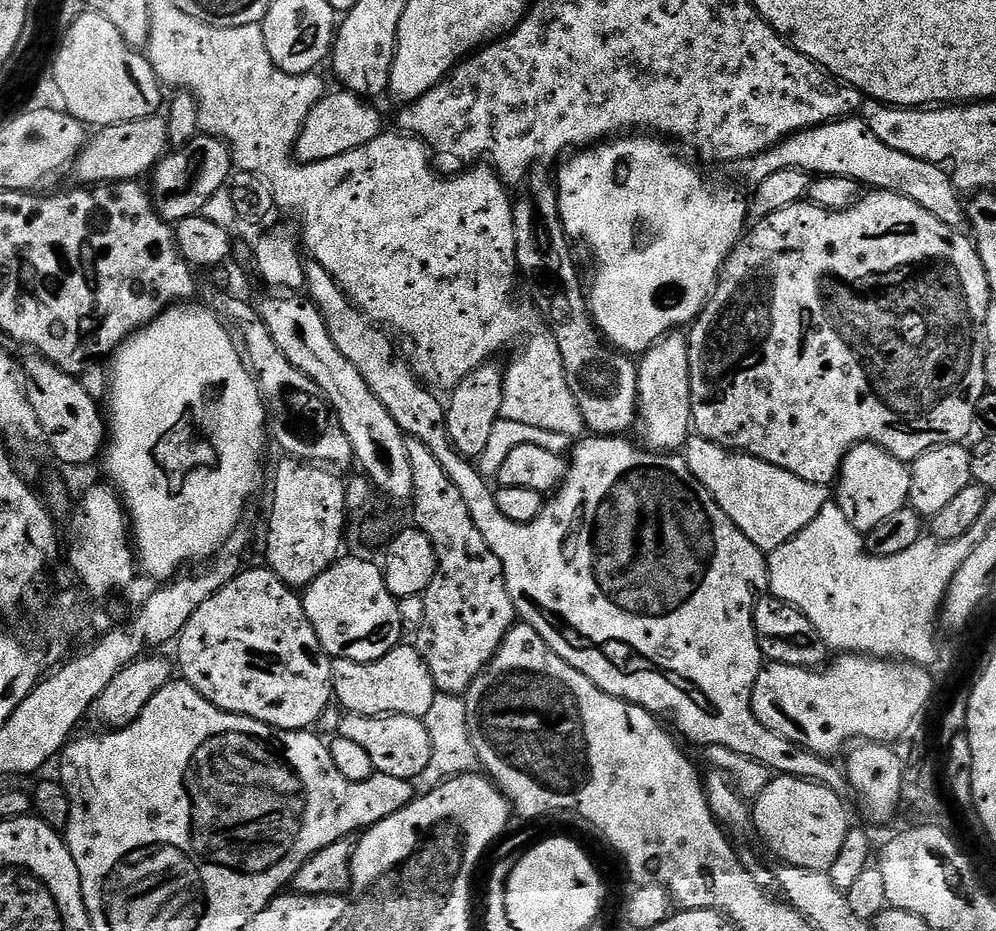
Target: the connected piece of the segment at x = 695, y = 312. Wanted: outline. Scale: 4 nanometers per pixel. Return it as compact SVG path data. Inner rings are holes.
M644 134L637 136L640 136L637 140L612 138L607 142L597 143L595 146L589 146L569 155L563 161L565 164L560 168L560 184L558 180L560 223L564 225L564 231L569 234L581 232L584 235L585 242L588 243L589 250L592 251L593 258L597 260L596 269L592 272L592 289L587 289L586 292L588 311L592 317L592 322L596 325L601 337L611 347L625 354L643 354L653 344L663 340L669 332L683 329L695 322L700 316L700 311L708 304L708 299L712 297L712 291L716 288L716 282L720 278L720 271L723 270L724 263L728 261L729 254L736 249L736 245L740 243L745 235L746 225L750 220L749 201L747 199L743 200L734 189L723 188L720 184L707 184L704 181L703 174L694 165L687 164L671 148L671 146L673 147L671 143L660 138L649 138ZM639 228L644 232L648 232L648 240L640 240Z

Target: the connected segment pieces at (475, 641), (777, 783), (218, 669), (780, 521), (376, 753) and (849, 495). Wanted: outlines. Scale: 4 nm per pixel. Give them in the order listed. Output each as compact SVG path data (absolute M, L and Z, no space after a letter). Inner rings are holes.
M413 436L406 439L406 458L410 458L410 471L414 473L410 501L410 507L416 511L414 524L430 538L438 558L434 582L424 591L426 618L422 618L422 626L414 633L414 647L426 662L437 693L463 697L474 678L487 668L504 635L517 623L516 607L506 590L498 554L478 534L462 493L450 482L438 458L430 454L426 442Z
M777 775L769 779L762 794L751 805L752 828L764 839L764 844L785 865L827 872L838 858L850 821L844 809L841 793L831 792L812 780ZM756 804L756 805L755 805Z
M267 566L245 567L222 590L202 602L180 631L175 648L174 660L184 683L194 686L202 698L224 712L249 716L286 732L299 732L311 729L328 703L333 703L332 660L324 653L314 626L306 618L304 601Z
M698 435L688 441L686 459L698 482L706 486L730 522L734 522L734 526L738 526L738 530L765 554L778 550L778 546L790 542L790 538L810 526L810 522L818 518L822 506L830 500L825 485L802 482L802 478L778 466L770 466L770 462L762 462L757 456L723 448Z
M341 715L339 735L350 738L350 742L362 746L370 754L370 762L376 772L390 778L419 781L422 770L430 762L432 747L430 734L419 716L354 716Z
M856 444L844 456L844 461L840 467L838 485L840 489L834 492L835 503L839 504L842 514L862 534L870 533L878 522L886 522L890 514L898 514L908 504L908 495L912 485L912 473L909 465L905 461L894 458L885 448L879 448L876 444Z

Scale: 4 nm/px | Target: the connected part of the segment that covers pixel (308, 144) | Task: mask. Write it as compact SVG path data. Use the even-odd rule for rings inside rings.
M347 90L340 92L329 91L318 103L312 107L306 122L302 126L299 138L296 139L296 151L294 153L297 161L302 164L317 164L330 158L338 158L350 150L358 150L381 139L385 131L384 120L380 117L380 112L376 108L371 108L371 103L365 102L361 97L356 96Z

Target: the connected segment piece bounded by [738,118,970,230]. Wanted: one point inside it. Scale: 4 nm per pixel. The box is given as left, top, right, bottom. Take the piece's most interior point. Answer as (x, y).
(846, 148)

